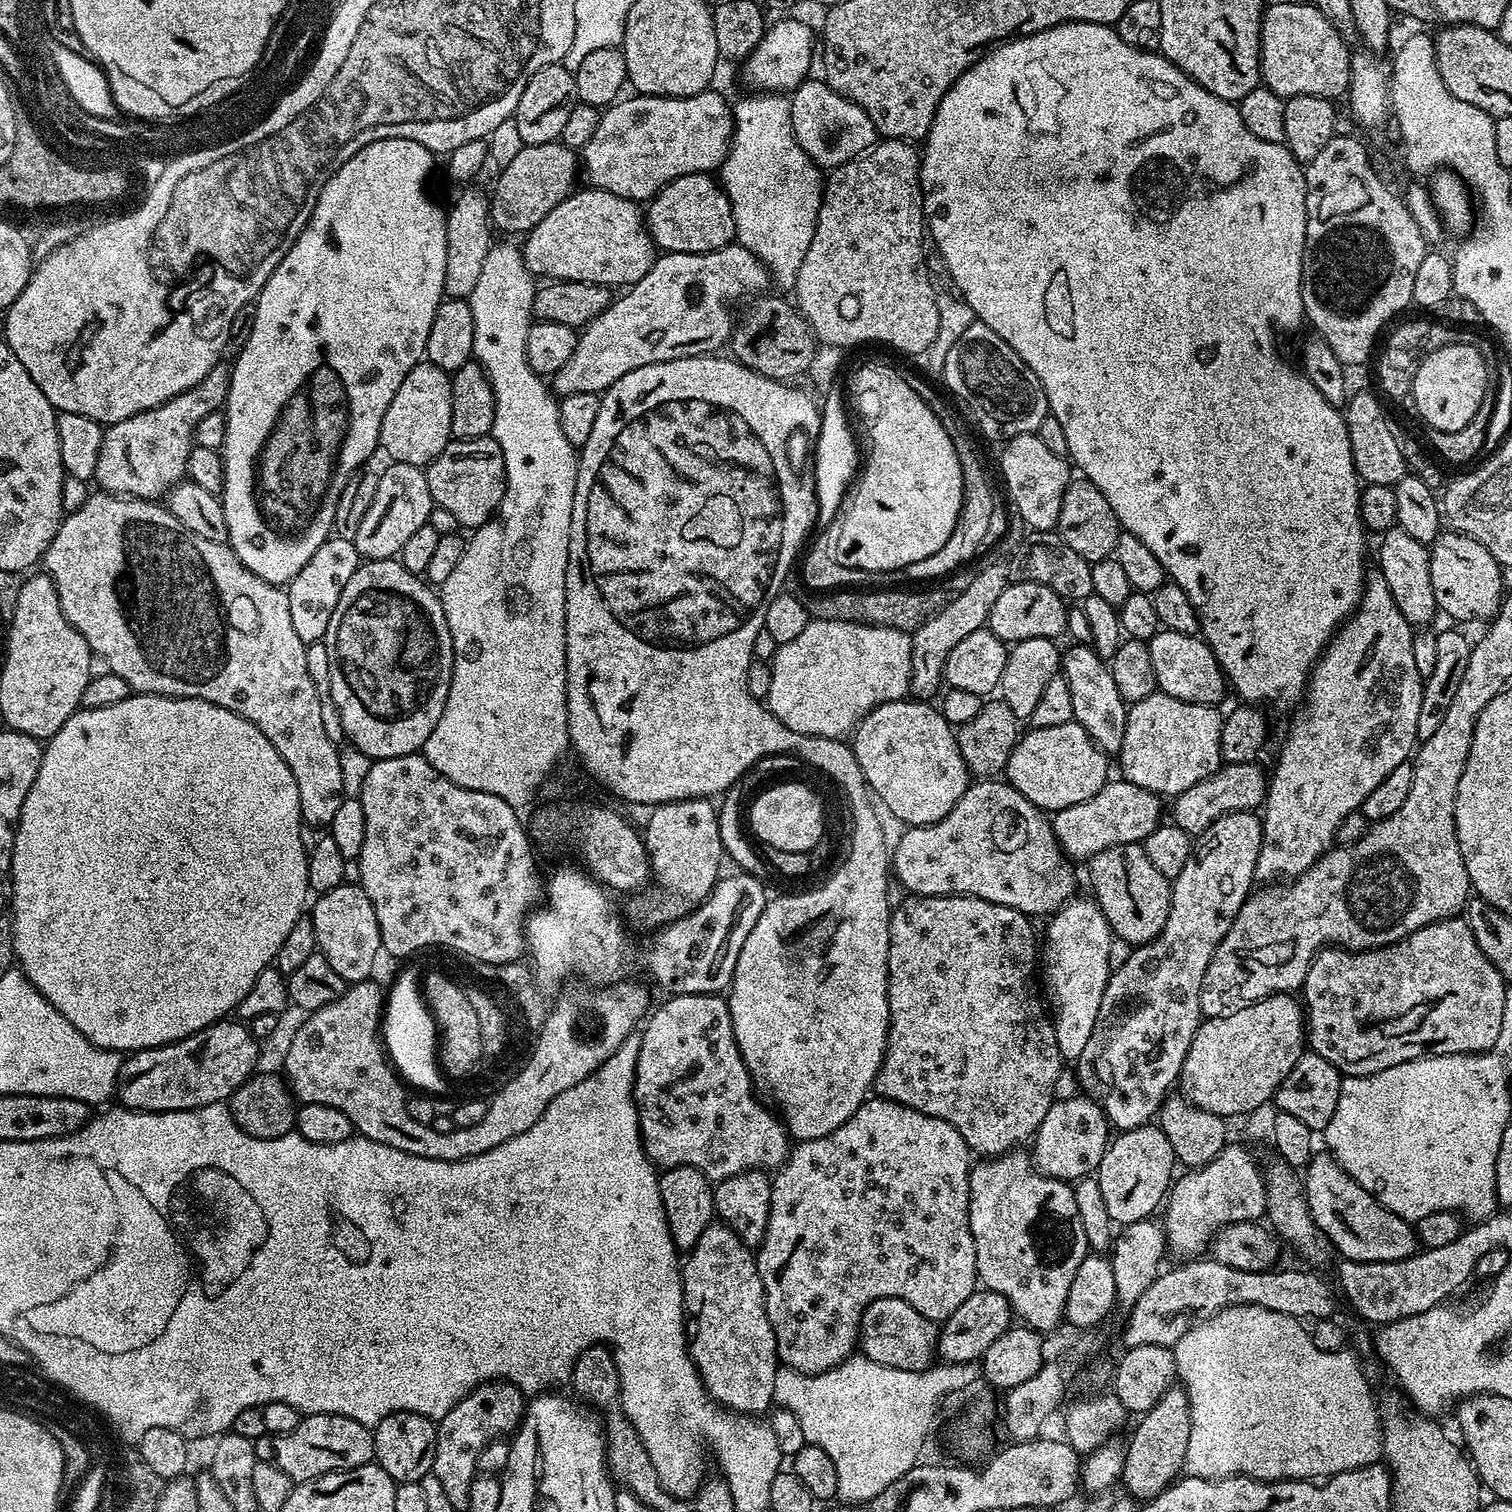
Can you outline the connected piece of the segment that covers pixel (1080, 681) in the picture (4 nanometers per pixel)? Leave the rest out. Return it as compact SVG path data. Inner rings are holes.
M1073 643L1072 649L1062 656L1062 674L1070 682L1070 698L1074 702L1073 721L1086 730L1100 751L1105 754L1119 753L1122 738L1126 734L1126 718L1129 705L1125 704L1114 682L1111 667L1087 644Z

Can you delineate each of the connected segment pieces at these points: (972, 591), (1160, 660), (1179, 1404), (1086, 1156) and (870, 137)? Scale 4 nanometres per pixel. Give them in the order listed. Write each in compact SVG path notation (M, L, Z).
M988 564L961 592L957 591L950 603L942 610L938 610L926 622L922 622L916 627L916 631L911 633L912 657L910 658L910 686L909 693L916 698L932 698L937 695L936 687L941 687L944 678L944 667L946 658L966 634L974 634L974 630L985 627L990 618L990 606L994 606L1009 584L1008 565Z
M1161 630L1158 635L1147 641L1150 650L1150 662L1154 662L1156 686L1159 691L1170 694L1179 700L1195 704L1219 705L1226 693L1224 671L1216 661L1210 646L1199 635L1178 634Z
M1173 1386L1162 1394L1153 1408L1139 1417L1136 1429L1132 1432L1124 1451L1124 1474L1122 1488L1137 1502L1153 1500L1169 1486L1176 1483L1184 1472L1186 1446L1190 1442L1190 1414L1188 1396L1183 1387Z
M1079 1095L1053 1102L1035 1134L1030 1155L1036 1171L1044 1176L1077 1182L1091 1177L1102 1162L1102 1154L1106 1154L1110 1143L1108 1115L1091 1096Z
M808 78L791 93L790 99L792 101L790 118L794 126L794 138L798 138L798 146L806 150L806 154L814 161L817 168L831 170L842 166L858 156L863 156L873 144L877 143L878 133L874 122L870 122L866 110L862 110L854 101L838 94L830 85L825 84L823 79Z

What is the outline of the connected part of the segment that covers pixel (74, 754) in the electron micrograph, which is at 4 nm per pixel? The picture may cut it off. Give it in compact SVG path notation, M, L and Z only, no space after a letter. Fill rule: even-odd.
M130 694L122 702L114 702L114 706L102 706L101 708L80 708L43 745L38 774L34 778L34 786L30 786L30 794L22 802L20 821L16 827L14 838L14 858L10 869L12 876L12 937L14 938L14 950L18 961L19 971L32 983L40 993L47 998L50 1006L78 1030L78 1034L85 1036L91 1044L99 1048L106 1048L110 1052L131 1054L140 1052L143 1048L157 1048L170 1042L178 1042L206 1026L223 1020L229 1014L235 1013L236 1007L250 994L250 986L254 986L254 978L262 974L275 961L278 949L282 947L282 941L290 934L294 922L298 922L300 916L305 915L306 905L310 900L310 889L306 878L306 840L300 837L302 821L300 819L300 803L298 802L298 782L294 782L294 774L286 762L282 762L282 754L270 746L270 738L258 730L246 718L226 710L222 706L214 706L214 702L206 702L189 696L150 696L147 694Z

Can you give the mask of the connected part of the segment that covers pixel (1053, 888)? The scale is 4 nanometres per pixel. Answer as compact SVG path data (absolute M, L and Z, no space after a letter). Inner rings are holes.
M980 778L969 783L968 788L962 794L962 798L958 798L954 810L950 810L950 814L946 818L942 818L933 824L918 826L917 828L909 827L904 830L904 833L900 836L900 841L894 844L890 852L891 871L894 873L895 879L896 876L900 879L901 886L906 890L905 893L914 896L977 896L986 902L1010 906L1014 910L1023 912L1029 918L1037 918L1036 916L1051 917L1052 913L1058 911L1063 904L1068 903L1077 895L1076 872L1072 867L1074 867L1073 861L1065 856L1059 842L1056 841L1051 819L1041 809L1033 806L1022 793L1014 790L1012 784L1000 778Z

